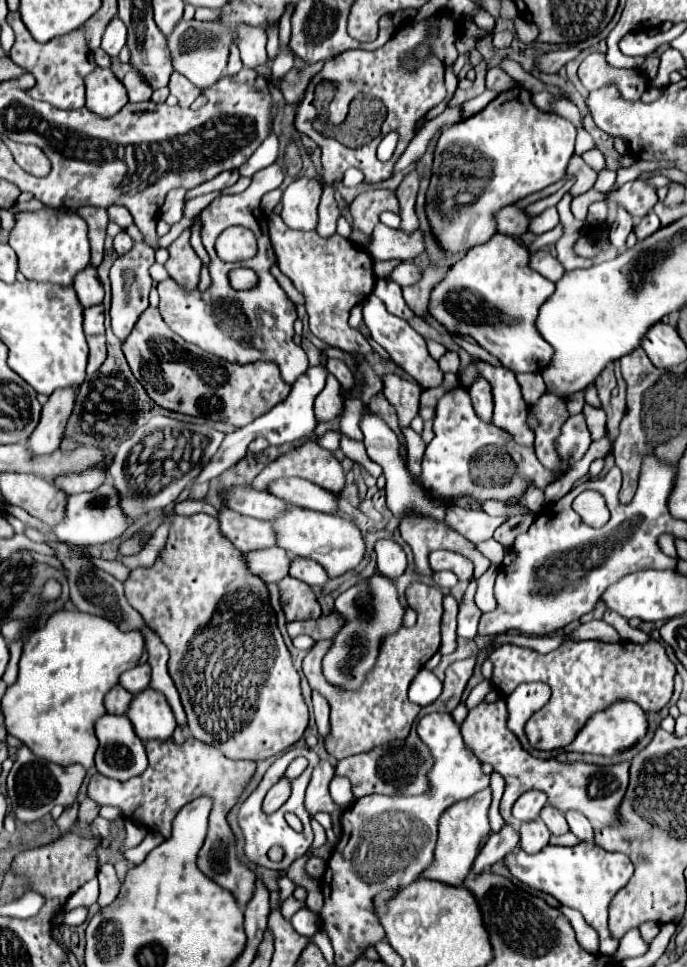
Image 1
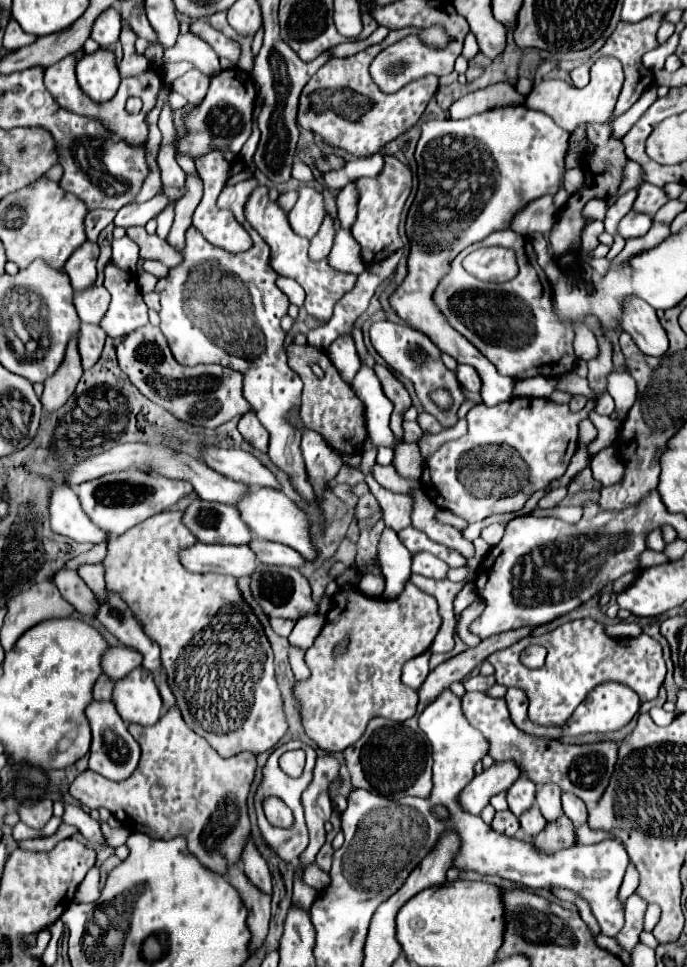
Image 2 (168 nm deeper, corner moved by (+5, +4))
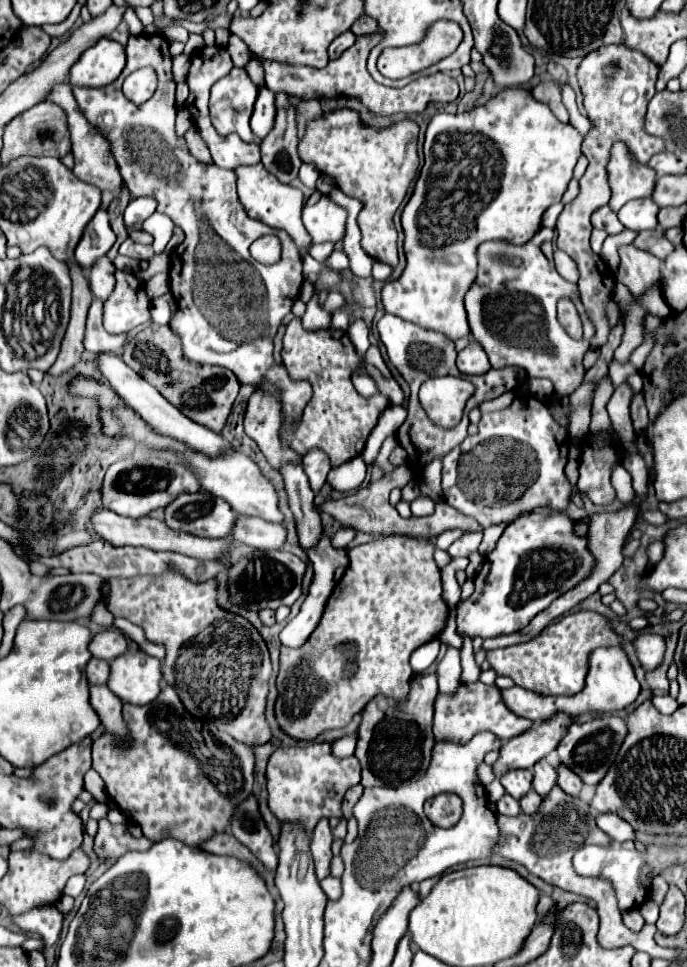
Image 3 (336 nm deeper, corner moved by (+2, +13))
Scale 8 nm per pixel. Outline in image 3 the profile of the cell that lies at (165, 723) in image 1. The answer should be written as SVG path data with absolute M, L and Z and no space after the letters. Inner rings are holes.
M124 652L110 662L108 688L130 704L148 704L160 694L160 660L146 652Z

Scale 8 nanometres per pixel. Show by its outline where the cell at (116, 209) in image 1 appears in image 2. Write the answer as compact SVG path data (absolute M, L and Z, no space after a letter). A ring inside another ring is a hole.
M165 193L155 195L153 199L145 201L145 203L133 203L133 205L125 205L117 211L115 215L115 225L119 227L133 227L133 225L145 225L149 219L157 217L157 213L161 213L161 209L169 203L169 197Z

